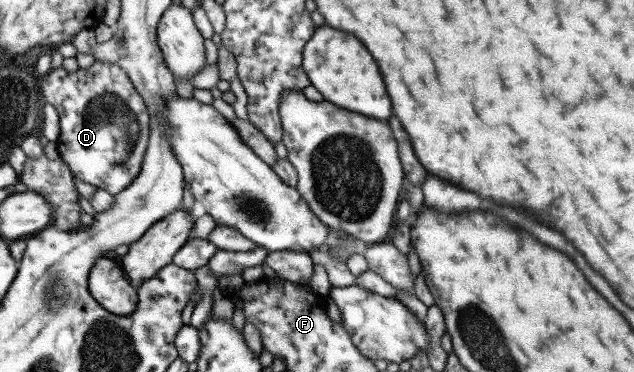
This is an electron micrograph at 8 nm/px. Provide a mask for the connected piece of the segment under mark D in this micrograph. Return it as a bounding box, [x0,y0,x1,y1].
[39,60,149,195]

